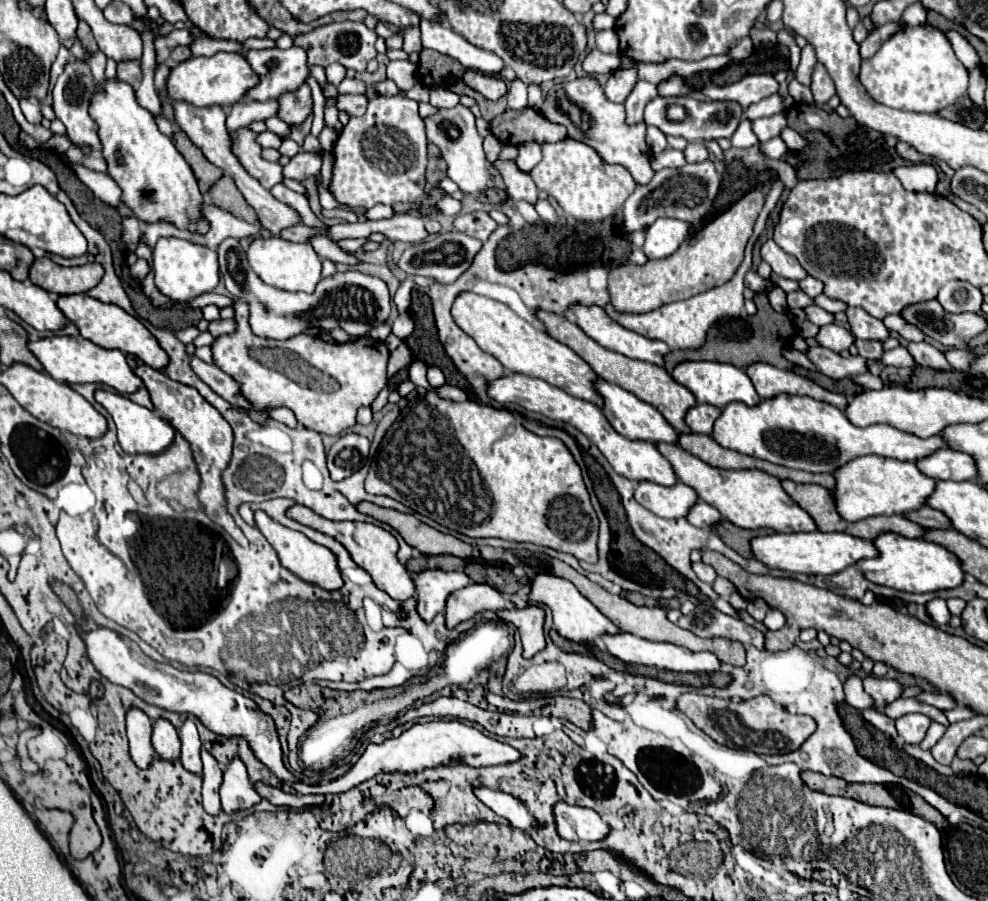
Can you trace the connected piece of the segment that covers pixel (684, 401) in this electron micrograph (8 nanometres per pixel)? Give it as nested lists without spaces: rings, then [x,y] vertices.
[[[540,313],[540,321],[546,325],[548,333],[554,339],[558,339],[564,345],[568,345],[584,361],[588,361],[588,365],[592,365],[592,369],[598,373],[600,379],[604,379],[606,383],[620,385],[622,389],[634,393],[644,403],[650,403],[652,407],[656,407],[666,417],[666,421],[670,425],[676,425],[676,429],[680,429],[680,433],[692,433],[690,427],[684,423],[684,415],[686,415],[686,411],[690,407],[696,405],[696,397],[692,395],[690,389],[686,389],[684,385],[680,385],[678,381],[674,381],[672,375],[664,367],[652,365],[652,363],[646,363],[646,361],[638,361],[638,359],[630,359],[630,357],[624,357],[620,353],[614,353],[614,351],[602,347],[592,337],[588,337],[578,325],[570,323],[566,317],[556,317],[554,313]]]

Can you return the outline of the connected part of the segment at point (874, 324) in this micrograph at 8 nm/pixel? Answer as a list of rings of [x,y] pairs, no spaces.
[[[848,307],[846,315],[856,339],[874,339],[884,343],[890,337],[890,331],[886,329],[886,325],[880,319],[868,315],[862,307]]]

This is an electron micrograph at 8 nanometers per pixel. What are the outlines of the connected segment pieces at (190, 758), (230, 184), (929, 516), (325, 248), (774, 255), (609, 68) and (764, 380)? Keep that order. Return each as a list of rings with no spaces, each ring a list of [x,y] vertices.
[[[186,719],[184,725],[178,731],[180,735],[180,743],[182,743],[182,753],[180,753],[180,761],[184,765],[184,769],[200,775],[202,773],[202,761],[200,761],[200,737],[196,731],[194,721]]]
[[[224,175],[224,177],[210,189],[208,195],[210,195],[210,201],[212,201],[214,205],[218,205],[220,209],[224,209],[224,211],[228,211],[228,213],[232,213],[232,215],[236,215],[236,217],[248,221],[248,223],[252,223],[252,215],[254,215],[254,223],[258,223],[256,211],[246,203],[244,195],[238,191],[238,187],[236,187],[236,183],[232,181],[232,177]]]
[[[924,505],[924,509],[918,509],[916,513],[906,513],[906,517],[926,529],[952,529],[950,519],[942,511],[932,509],[928,505]]]
[[[314,235],[314,237],[310,239],[310,243],[312,243],[314,251],[316,251],[322,259],[330,259],[330,261],[334,261],[334,263],[346,263],[346,265],[350,265],[350,267],[354,267],[354,265],[360,263],[360,259],[358,259],[356,255],[344,253],[344,251],[342,251],[332,239],[328,239],[326,235]]]
[[[768,239],[762,249],[760,249],[760,255],[762,259],[774,269],[776,275],[780,277],[786,277],[786,279],[794,279],[794,281],[800,281],[804,279],[808,273],[802,269],[802,265],[798,263],[796,257],[792,257],[790,253],[786,253],[784,249],[780,249],[774,239]]]
[[[598,49],[590,51],[584,57],[584,71],[586,73],[614,73],[620,67],[620,57],[618,55],[606,55]]]
[[[756,363],[750,365],[746,369],[748,377],[752,379],[758,395],[762,399],[772,399],[776,395],[808,395],[814,397],[818,401],[826,401],[830,405],[836,405],[840,411],[844,411],[848,407],[848,399],[840,393],[832,393],[820,385],[816,385],[814,381],[796,375],[794,371],[788,369],[778,369],[774,365],[768,363]]]

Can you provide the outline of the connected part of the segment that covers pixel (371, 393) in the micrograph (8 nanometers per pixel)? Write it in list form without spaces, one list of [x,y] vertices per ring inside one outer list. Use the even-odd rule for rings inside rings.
[[[236,301],[234,309],[236,309],[238,331],[234,335],[224,335],[216,339],[216,343],[212,345],[214,363],[220,369],[224,369],[224,373],[236,377],[240,385],[244,385],[244,393],[248,393],[248,401],[256,405],[256,409],[250,413],[254,421],[264,423],[268,419],[268,415],[262,411],[268,405],[288,405],[294,411],[300,425],[314,429],[318,433],[340,435],[356,423],[358,407],[370,405],[380,393],[380,389],[386,385],[386,363],[390,351],[384,341],[376,341],[372,337],[358,337],[356,341],[348,341],[348,343],[328,343],[320,337],[310,337],[306,333],[300,333],[284,341],[276,341],[268,337],[258,337],[250,331],[250,323],[248,323],[250,309],[244,301]]]

